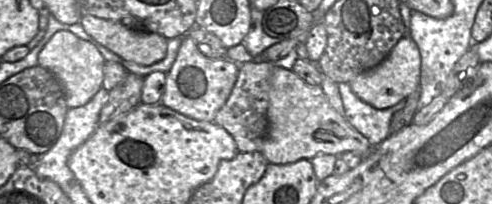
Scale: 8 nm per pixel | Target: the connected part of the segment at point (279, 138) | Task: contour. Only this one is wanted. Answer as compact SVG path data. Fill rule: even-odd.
M274 66L271 77L267 120L268 130L261 153L268 163L284 165L294 163L300 159L311 160L320 154L332 154L339 157L345 152L366 156L374 149L368 139L349 124L344 115L339 114L331 107L321 86L309 85L292 70L277 66Z

